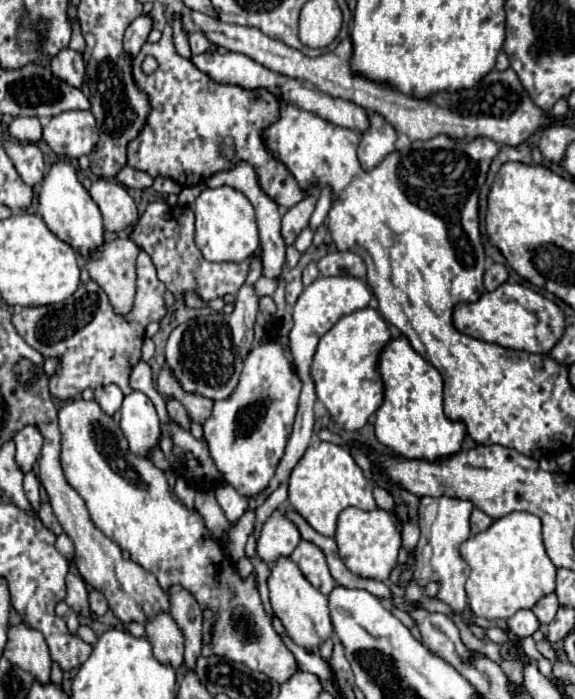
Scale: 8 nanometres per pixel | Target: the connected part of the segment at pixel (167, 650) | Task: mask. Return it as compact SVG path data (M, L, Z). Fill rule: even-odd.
M161 611L153 619L149 619L145 623L145 631L153 645L153 655L161 663L169 663L173 667L179 667L183 663L185 635L167 611Z

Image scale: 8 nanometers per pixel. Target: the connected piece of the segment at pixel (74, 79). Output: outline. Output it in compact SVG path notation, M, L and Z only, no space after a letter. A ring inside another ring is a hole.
M61 49L53 59L51 59L51 71L67 81L73 87L81 87L83 83L83 75L85 75L85 65L83 65L83 57L81 53L73 51L73 49Z

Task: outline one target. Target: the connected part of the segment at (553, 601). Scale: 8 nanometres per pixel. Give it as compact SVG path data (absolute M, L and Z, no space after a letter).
M545 595L535 607L533 607L533 613L537 615L537 619L539 619L539 623L541 625L547 625L547 623L551 623L553 619L555 619L555 613L557 613L557 609L559 609L559 603L557 603L557 595Z

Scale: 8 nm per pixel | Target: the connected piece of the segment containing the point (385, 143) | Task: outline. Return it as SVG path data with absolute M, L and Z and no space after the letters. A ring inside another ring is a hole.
M371 115L371 127L363 133L357 149L363 171L371 171L381 159L385 159L385 155L393 153L395 139L395 129L381 115Z

